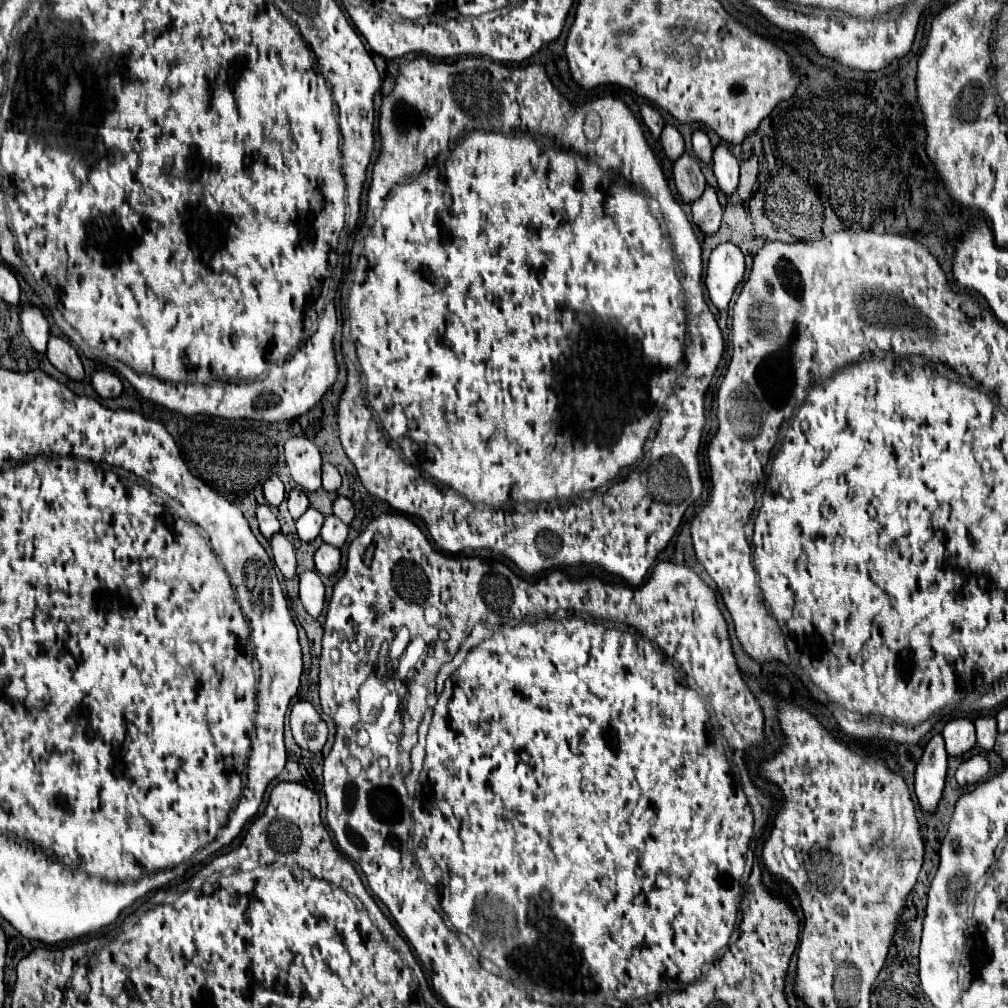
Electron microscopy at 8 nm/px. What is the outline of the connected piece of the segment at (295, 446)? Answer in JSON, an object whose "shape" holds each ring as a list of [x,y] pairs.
{"shape":[[[291,437],[285,443],[285,461],[295,483],[305,491],[321,489],[321,453],[307,437]]]}

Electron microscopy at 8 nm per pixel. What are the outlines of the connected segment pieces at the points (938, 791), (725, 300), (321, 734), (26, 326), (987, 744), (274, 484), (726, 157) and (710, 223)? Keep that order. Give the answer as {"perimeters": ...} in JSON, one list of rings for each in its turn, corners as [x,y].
{"perimeters":[[[[941,735],[931,737],[915,769],[915,795],[923,813],[935,813],[945,789],[947,753]]],[[[721,243],[713,249],[707,265],[705,287],[717,309],[727,309],[737,283],[743,279],[745,259],[737,245]]],[[[297,701],[293,705],[289,723],[291,723],[293,739],[301,749],[307,749],[311,753],[319,753],[323,749],[329,729],[309,701]]],[[[23,305],[21,325],[23,325],[23,333],[29,339],[31,347],[39,353],[45,353],[51,333],[49,333],[49,323],[45,315],[41,313],[41,309],[35,305]]],[[[979,717],[979,719],[975,719],[975,729],[977,729],[977,743],[985,751],[991,751],[993,745],[995,745],[995,737],[997,737],[997,721],[995,721],[995,717]]],[[[271,477],[265,485],[263,485],[263,493],[265,493],[265,501],[271,507],[279,507],[281,501],[285,499],[285,491],[283,491],[283,483],[277,477]]],[[[725,145],[715,147],[713,153],[713,171],[719,183],[719,189],[725,195],[733,195],[739,185],[739,163]]],[[[707,187],[705,193],[691,205],[691,217],[693,223],[705,233],[705,235],[713,235],[717,233],[719,225],[721,225],[721,215],[723,209],[717,201],[717,193],[713,187]]]]}

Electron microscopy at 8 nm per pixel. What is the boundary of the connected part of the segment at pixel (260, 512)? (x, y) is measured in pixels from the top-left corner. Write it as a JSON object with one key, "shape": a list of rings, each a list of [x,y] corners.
{"shape":[[[261,505],[261,507],[257,509],[257,519],[259,519],[259,529],[261,529],[261,533],[263,533],[263,537],[265,537],[267,541],[281,531],[279,521],[277,521],[277,515],[271,511],[269,505]]]}

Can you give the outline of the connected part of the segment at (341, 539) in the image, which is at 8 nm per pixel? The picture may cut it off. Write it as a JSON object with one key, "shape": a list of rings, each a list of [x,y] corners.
{"shape":[[[335,515],[327,517],[325,523],[323,523],[323,529],[321,529],[321,539],[333,547],[341,547],[347,539],[347,533],[349,533],[349,527],[337,519]]]}

